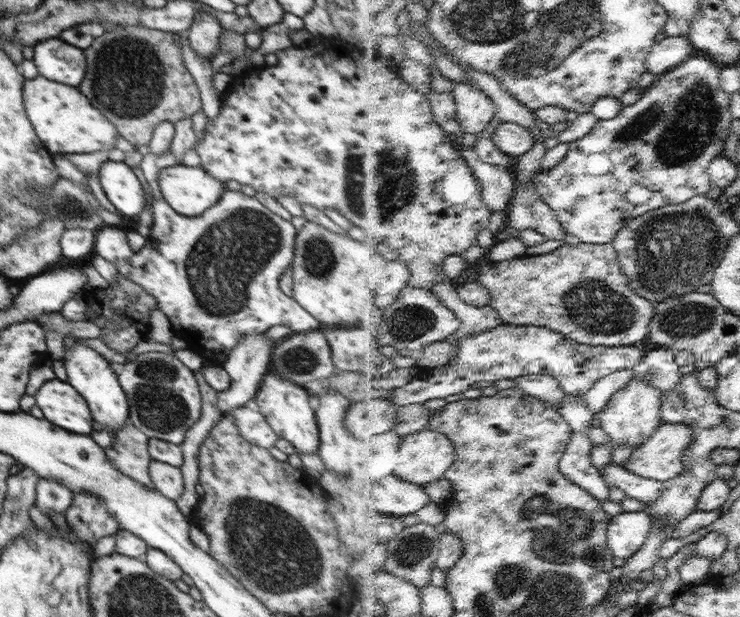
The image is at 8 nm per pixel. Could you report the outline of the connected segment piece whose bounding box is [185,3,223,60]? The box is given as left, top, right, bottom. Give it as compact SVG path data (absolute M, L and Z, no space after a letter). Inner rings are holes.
M202 3L202 6L204 7L200 9L200 13L196 13L196 17L194 17L194 21L192 21L192 25L190 25L190 29L186 31L185 35L190 42L190 47L194 49L198 55L204 57L204 59L212 60L218 52L219 37L223 32L223 28L220 26L220 23L216 21L214 13L210 11L214 8L208 6L206 3Z

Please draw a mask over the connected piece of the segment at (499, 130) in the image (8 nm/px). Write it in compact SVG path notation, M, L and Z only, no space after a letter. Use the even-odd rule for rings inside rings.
M503 121L495 129L494 140L506 153L521 157L536 145L536 138L531 129L522 124Z

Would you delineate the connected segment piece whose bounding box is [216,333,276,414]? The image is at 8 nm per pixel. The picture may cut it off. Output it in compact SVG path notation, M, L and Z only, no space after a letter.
M264 333L252 334L252 336L244 336L236 344L236 348L229 352L222 367L230 376L231 382L227 390L218 392L216 407L220 413L230 413L233 409L244 407L247 402L255 399L263 375L268 372L274 346L276 343L267 338Z

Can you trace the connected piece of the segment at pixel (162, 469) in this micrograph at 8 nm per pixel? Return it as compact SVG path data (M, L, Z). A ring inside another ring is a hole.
M151 460L148 472L155 488L162 493L162 496L173 501L182 496L184 481L180 467Z

